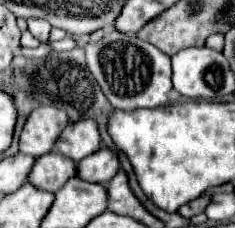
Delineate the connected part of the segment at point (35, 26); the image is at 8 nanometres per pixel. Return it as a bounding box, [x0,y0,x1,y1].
[28,18,50,42]

